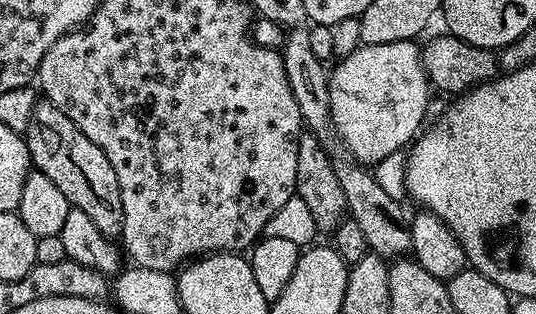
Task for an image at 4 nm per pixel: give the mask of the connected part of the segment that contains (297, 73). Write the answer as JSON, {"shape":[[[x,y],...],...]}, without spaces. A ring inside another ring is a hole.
{"shape":[[[289,29],[285,44],[279,50],[283,59],[283,67],[287,71],[287,83],[291,83],[291,95],[295,95],[295,103],[299,103],[299,115],[303,122],[304,128],[308,130],[312,137],[319,142],[325,149],[325,153],[331,159],[335,175],[343,187],[345,196],[345,207],[348,216],[359,225],[363,231],[363,238],[366,239],[368,248],[374,254],[384,259],[401,259],[411,250],[411,231],[407,224],[407,213],[401,210],[401,205],[372,177],[370,170],[362,165],[360,161],[353,160],[345,152],[340,141],[337,140],[337,132],[331,119],[331,99],[329,98],[329,73],[327,72],[326,62],[315,59],[315,54],[311,51],[311,39],[309,38],[309,29]]]}

